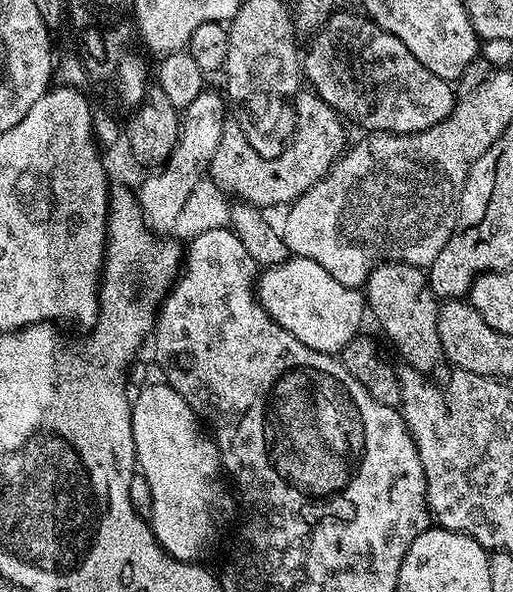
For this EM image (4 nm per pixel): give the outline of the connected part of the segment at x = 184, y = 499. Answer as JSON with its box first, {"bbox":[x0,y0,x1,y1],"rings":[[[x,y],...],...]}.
{"bbox":[131,382,228,561],"rings":[[[166,382],[151,384],[133,396],[131,425],[135,443],[135,462],[138,471],[153,490],[153,510],[149,517],[156,542],[175,560],[202,561],[219,532],[219,519],[227,508],[228,485],[221,479],[219,446],[209,435],[195,411]]]}

